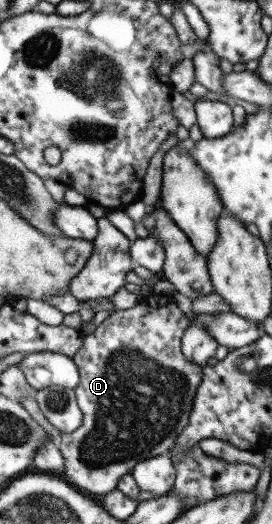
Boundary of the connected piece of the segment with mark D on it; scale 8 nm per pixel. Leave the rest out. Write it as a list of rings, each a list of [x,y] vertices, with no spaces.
[[[150,294],[148,303],[115,310],[90,335],[82,337],[78,351],[71,357],[78,370],[78,383],[73,392],[82,421],[72,433],[61,434],[58,445],[63,457],[60,477],[80,492],[100,500],[116,488],[118,479],[129,474],[136,463],[170,453],[174,439],[188,423],[196,385],[202,377],[201,367],[180,353],[182,332],[188,326],[188,320],[188,315],[178,310],[173,299]]]

